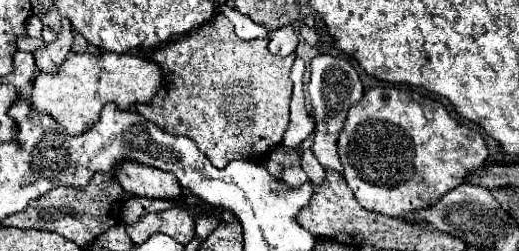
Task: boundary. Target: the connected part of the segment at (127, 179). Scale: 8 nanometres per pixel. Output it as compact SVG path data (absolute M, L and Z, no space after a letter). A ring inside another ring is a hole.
M121 161L115 167L117 183L137 195L137 197L155 197L155 199L179 199L183 189L171 173L159 171L149 165L139 165L137 161Z

